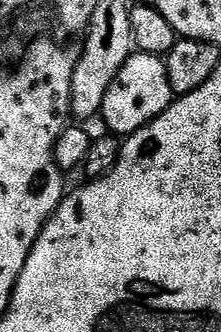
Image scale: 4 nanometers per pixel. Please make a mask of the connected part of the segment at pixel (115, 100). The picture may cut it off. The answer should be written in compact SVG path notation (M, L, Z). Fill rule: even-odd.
M134 52L127 60L127 64L123 64L123 68L119 68L119 76L115 76L115 80L111 80L111 88L107 88L107 96L103 96L99 118L100 121L105 121L105 126L109 129L106 131L110 135L128 136L135 133L139 128L143 128L148 122L154 122L168 108L174 97L171 84L167 80L164 57Z

